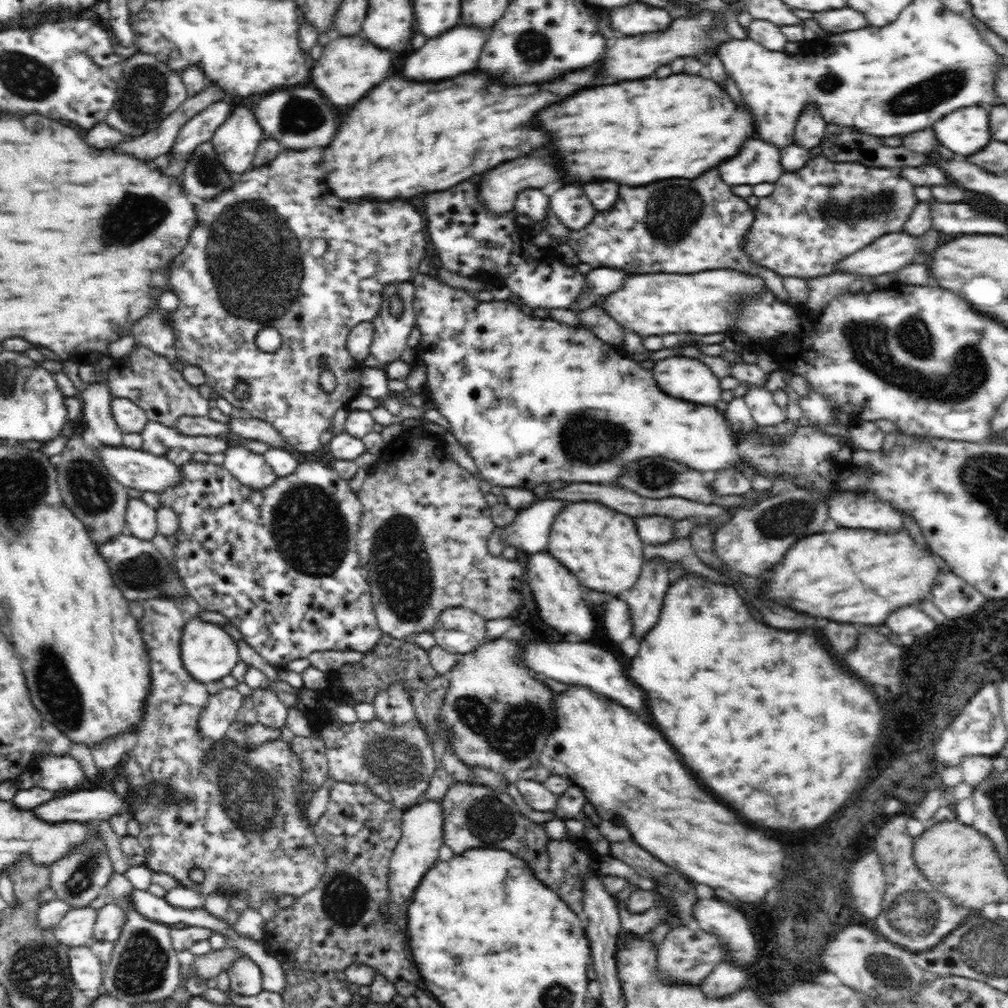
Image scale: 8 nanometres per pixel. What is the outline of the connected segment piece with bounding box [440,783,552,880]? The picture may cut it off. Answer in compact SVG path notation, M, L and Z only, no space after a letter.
M470 783L453 784L442 797L441 806L444 813L443 839L446 846L450 846L455 854L462 854L468 849L493 848L511 852L514 856L525 860L539 879L544 880L549 872L549 854L547 846L550 840L544 829L546 822L534 822L526 817L518 808L512 798L501 790L487 787L486 785L474 785Z

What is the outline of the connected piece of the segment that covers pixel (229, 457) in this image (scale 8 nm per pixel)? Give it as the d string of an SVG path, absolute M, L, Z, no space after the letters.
M247 446L227 448L224 468L250 490L268 490L278 476L263 455L251 452Z

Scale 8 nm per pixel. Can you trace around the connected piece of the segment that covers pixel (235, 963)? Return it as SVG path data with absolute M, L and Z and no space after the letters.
M239 955L234 958L226 973L230 979L231 990L239 995L254 996L263 989L260 968L250 957Z

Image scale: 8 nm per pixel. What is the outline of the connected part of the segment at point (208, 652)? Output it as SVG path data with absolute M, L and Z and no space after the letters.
M198 617L187 618L183 628L180 642L180 659L183 660L184 668L192 675L192 679L207 685L212 681L220 681L223 676L228 676L238 662L238 646L236 640L232 640L222 627L216 624L204 622Z

